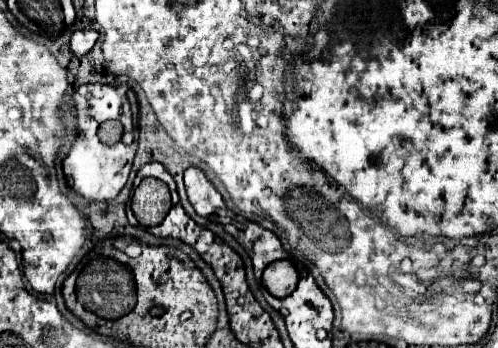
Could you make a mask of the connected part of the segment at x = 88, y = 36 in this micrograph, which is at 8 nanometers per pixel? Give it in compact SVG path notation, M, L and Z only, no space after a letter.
M91 27L87 29L77 29L73 35L71 35L71 51L77 55L77 57L83 57L91 51L91 47L95 45L99 33Z

